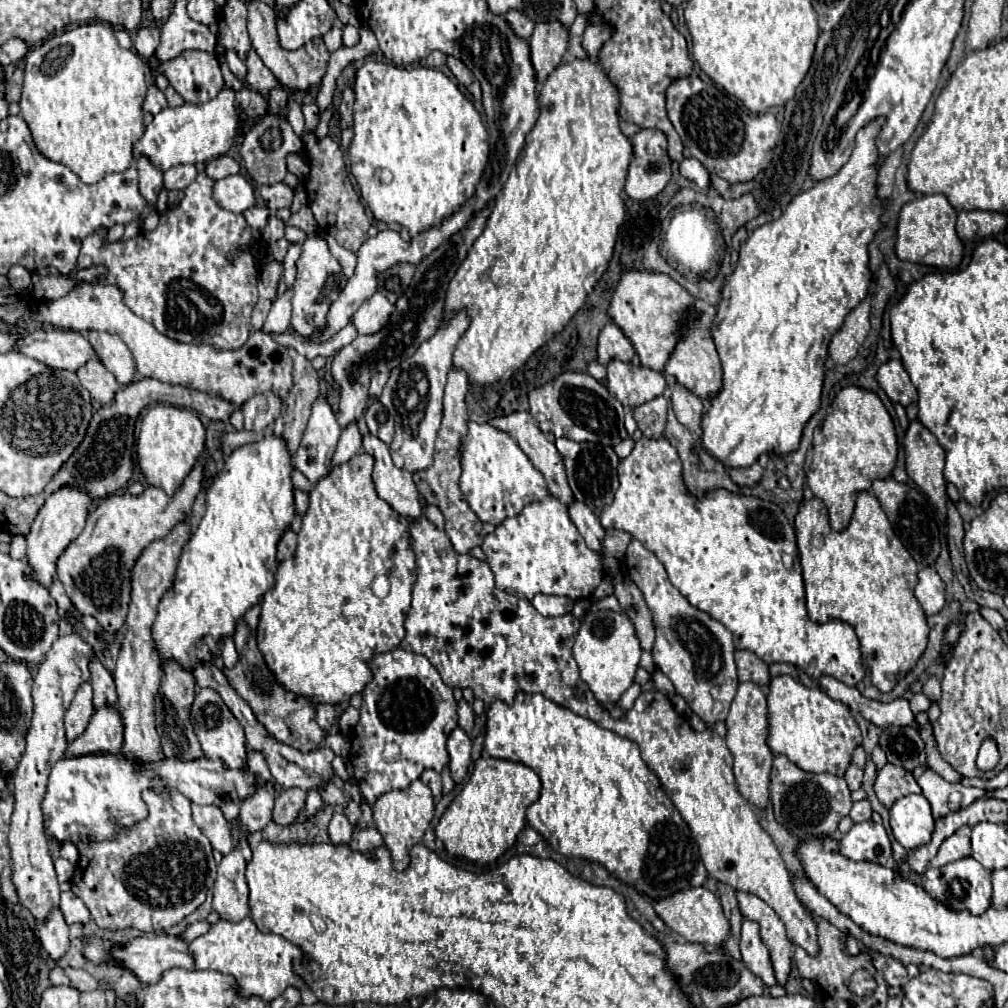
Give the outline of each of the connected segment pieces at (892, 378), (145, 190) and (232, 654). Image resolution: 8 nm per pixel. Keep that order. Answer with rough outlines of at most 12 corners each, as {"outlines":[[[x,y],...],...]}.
{"outlines":[[[901,360],[885,362],[877,382],[901,406],[917,400]],[[137,158],[139,190],[155,204],[163,188],[163,172]],[[221,640],[221,658],[227,668],[237,664],[233,640]]]}

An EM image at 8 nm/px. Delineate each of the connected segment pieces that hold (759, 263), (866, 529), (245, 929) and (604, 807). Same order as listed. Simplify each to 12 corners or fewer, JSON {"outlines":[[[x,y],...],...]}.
{"outlines":[[[875,138],[757,228],[711,336],[703,448],[797,450],[871,284]],[[875,496],[843,532],[819,498],[795,518],[813,622],[853,626],[881,692],[929,626],[917,564]],[[249,916],[189,942],[197,970],[233,976],[241,998],[307,986],[301,948]],[[517,692],[483,744],[527,824],[653,900],[705,884],[633,740]]]}

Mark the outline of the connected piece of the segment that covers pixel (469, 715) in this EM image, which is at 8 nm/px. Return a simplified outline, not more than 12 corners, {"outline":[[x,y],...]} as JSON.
{"outline":[[465,698],[459,700],[459,724],[473,730],[473,708]]}

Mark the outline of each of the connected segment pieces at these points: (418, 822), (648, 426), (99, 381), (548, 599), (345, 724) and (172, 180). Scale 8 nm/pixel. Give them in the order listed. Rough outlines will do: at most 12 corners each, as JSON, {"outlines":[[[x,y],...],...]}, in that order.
{"outlines":[[[421,780],[373,804],[373,820],[395,870],[433,820],[434,797]],[[663,396],[635,408],[645,436],[661,436],[667,422]],[[93,356],[77,370],[81,386],[99,404],[109,404],[121,388]],[[537,594],[531,604],[543,616],[571,612],[573,600]],[[349,708],[339,716],[341,734],[349,732],[359,722],[359,710]],[[193,164],[165,172],[167,190],[183,190],[197,178]]]}

